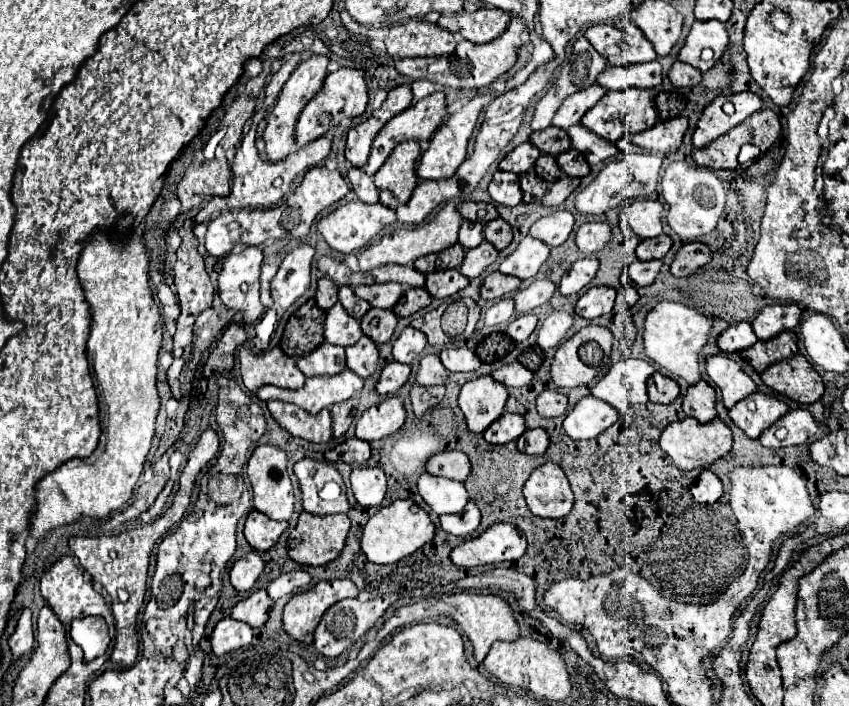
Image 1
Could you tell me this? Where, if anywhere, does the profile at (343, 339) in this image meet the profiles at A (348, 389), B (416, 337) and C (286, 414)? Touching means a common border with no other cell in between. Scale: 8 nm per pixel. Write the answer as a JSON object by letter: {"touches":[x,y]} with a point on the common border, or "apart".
{"A":"apart","B":"apart","C":"apart"}

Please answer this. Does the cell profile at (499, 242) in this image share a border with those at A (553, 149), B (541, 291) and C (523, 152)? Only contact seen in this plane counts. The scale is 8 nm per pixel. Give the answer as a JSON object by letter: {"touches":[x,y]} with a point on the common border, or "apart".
{"A":"apart","B":"apart","C":"apart"}

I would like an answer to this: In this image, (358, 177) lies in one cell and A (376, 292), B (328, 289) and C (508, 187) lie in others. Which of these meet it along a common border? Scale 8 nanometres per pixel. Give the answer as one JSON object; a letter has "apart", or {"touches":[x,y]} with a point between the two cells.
{"A":"apart","B":"apart","C":"apart"}

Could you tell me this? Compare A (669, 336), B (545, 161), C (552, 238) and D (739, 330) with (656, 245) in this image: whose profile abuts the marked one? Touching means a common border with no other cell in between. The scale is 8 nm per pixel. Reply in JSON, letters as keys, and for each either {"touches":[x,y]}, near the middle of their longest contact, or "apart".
{"A":"apart","B":"apart","C":"apart","D":"apart"}

